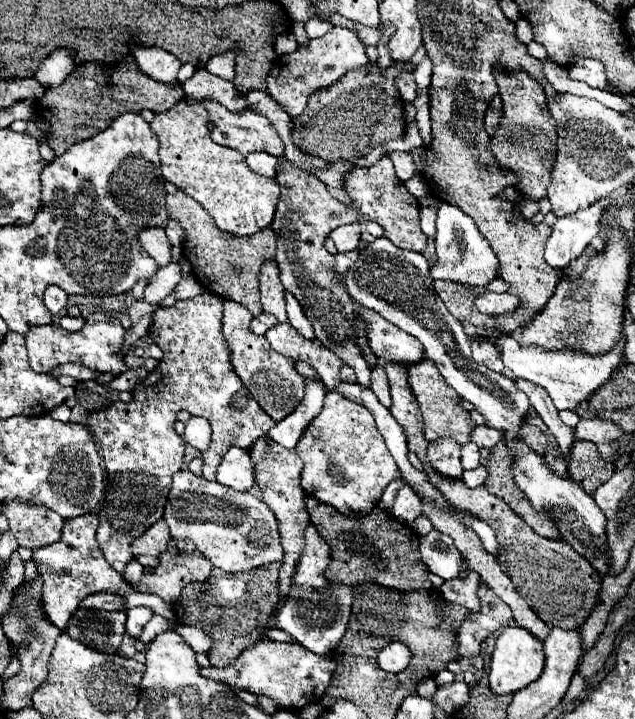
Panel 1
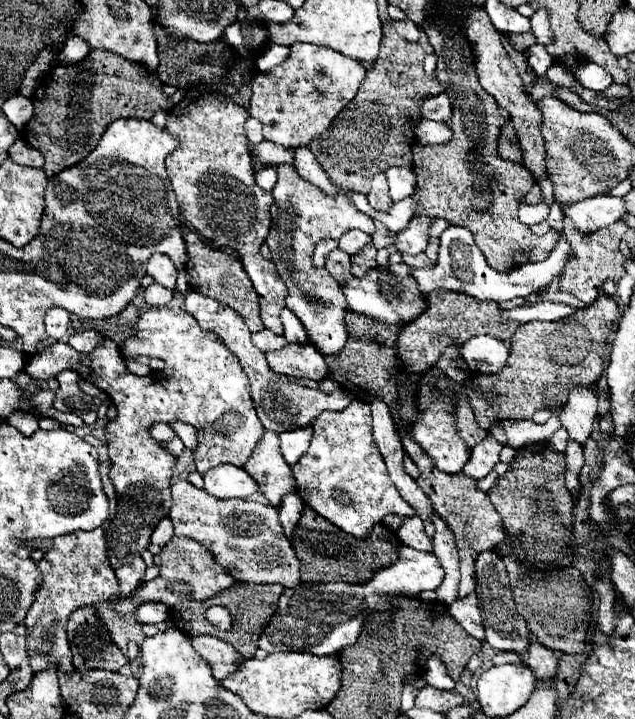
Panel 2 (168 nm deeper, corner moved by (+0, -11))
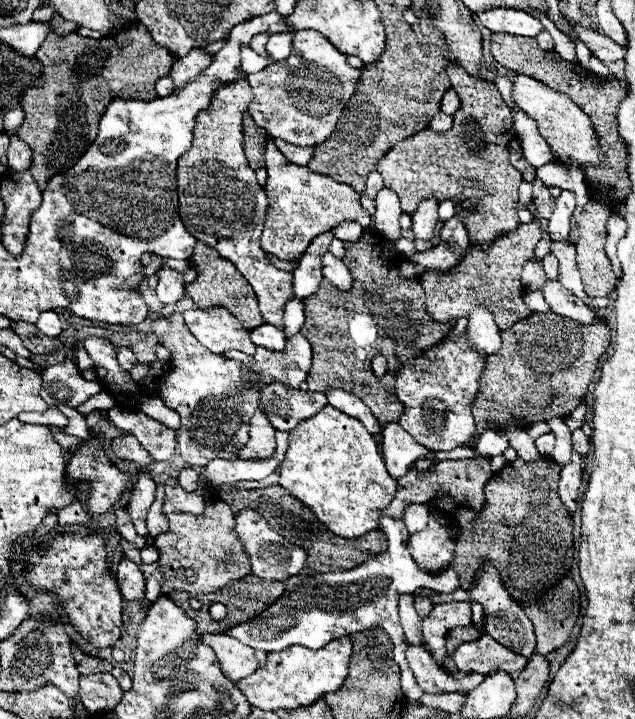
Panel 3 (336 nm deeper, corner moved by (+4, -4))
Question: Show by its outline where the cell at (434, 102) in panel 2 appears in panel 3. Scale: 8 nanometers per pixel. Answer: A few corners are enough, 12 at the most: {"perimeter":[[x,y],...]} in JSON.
{"perimeter":[[453,88],[441,100],[445,114],[455,114],[461,102]]}

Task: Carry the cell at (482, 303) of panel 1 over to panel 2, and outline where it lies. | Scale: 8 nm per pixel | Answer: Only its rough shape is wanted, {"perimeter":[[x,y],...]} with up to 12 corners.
{"perimeter":[[525,303],[501,311],[503,321],[557,321],[575,309],[563,303]]}

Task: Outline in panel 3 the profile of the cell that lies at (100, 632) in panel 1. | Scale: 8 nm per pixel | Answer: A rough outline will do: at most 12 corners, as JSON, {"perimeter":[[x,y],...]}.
{"perimeter":[[73,646],[73,658],[81,674],[111,672],[111,664],[93,658]]}

